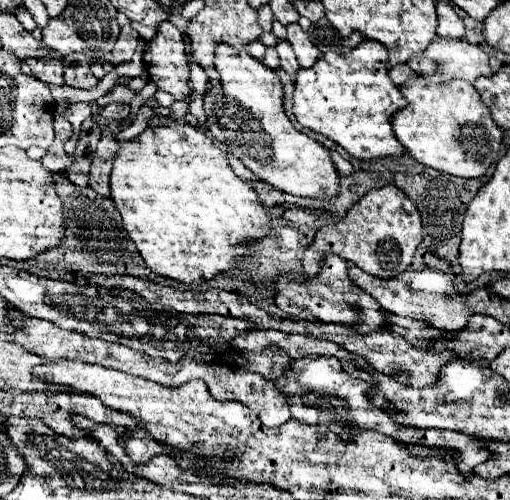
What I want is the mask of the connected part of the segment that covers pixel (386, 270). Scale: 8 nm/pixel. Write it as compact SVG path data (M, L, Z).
M393 185L373 187L353 205L353 209L345 213L341 221L317 231L313 243L303 255L303 271L307 275L319 273L321 261L327 257L327 253L333 253L347 261L353 261L357 267L375 277L397 277L411 265L411 259L421 239L421 215L415 203Z

